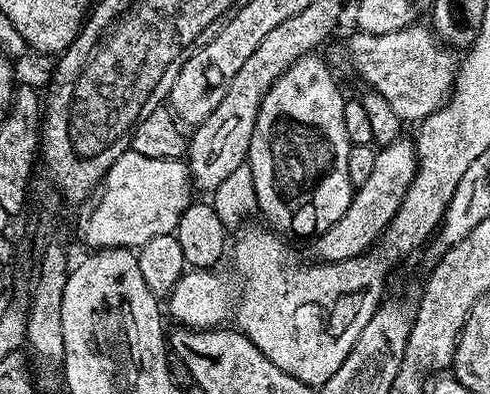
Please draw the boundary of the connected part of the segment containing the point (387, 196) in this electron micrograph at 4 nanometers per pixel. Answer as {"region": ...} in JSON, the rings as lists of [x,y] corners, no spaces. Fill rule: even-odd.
{"region":[[[409,137],[398,138],[392,144],[381,147],[376,153],[376,168],[372,168],[368,180],[354,191],[354,199],[346,215],[332,228],[313,239],[315,259],[318,262],[343,262],[349,258],[361,258],[386,233],[386,225],[402,207],[404,196],[418,172],[418,151]]]}

